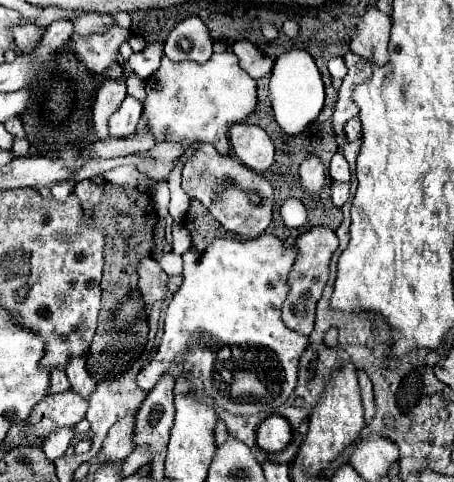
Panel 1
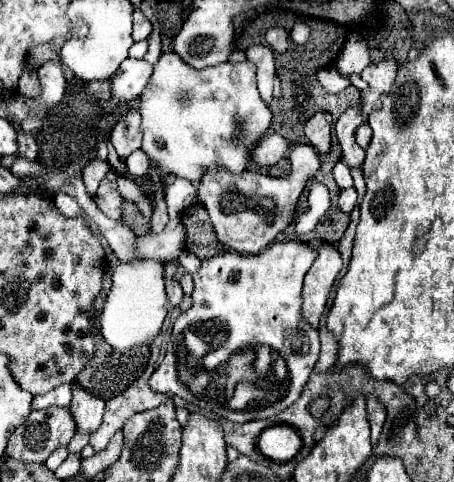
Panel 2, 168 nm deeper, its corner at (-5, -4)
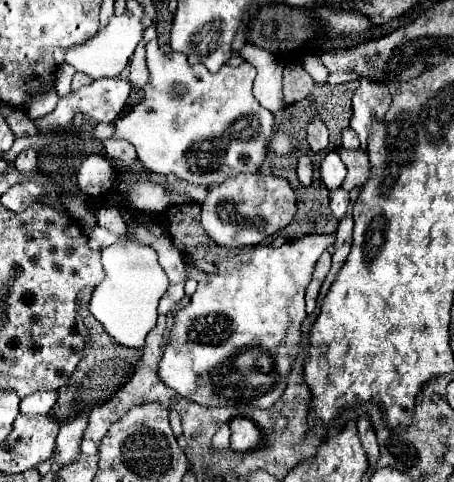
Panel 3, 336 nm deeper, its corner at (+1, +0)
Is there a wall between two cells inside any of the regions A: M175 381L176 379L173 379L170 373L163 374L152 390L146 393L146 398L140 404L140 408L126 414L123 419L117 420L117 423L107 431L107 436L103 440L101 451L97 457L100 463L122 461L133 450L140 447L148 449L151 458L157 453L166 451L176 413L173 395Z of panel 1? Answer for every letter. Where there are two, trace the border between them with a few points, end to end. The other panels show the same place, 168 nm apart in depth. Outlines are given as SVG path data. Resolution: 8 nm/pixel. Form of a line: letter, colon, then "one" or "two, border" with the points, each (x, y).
A: two, border (136, 411), (133, 436), (133, 442), (136, 447)

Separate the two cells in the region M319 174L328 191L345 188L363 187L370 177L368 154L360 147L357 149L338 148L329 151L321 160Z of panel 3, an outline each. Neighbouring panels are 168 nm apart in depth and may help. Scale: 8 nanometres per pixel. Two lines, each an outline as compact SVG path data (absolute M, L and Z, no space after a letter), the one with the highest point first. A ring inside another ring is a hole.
M360 147L357 149L338 148L335 150L347 168L347 174L341 188L351 191L353 188L363 187L370 177L370 163L368 154Z
M329 151L321 160L319 174L328 191L341 188L347 174L346 165L335 151Z

